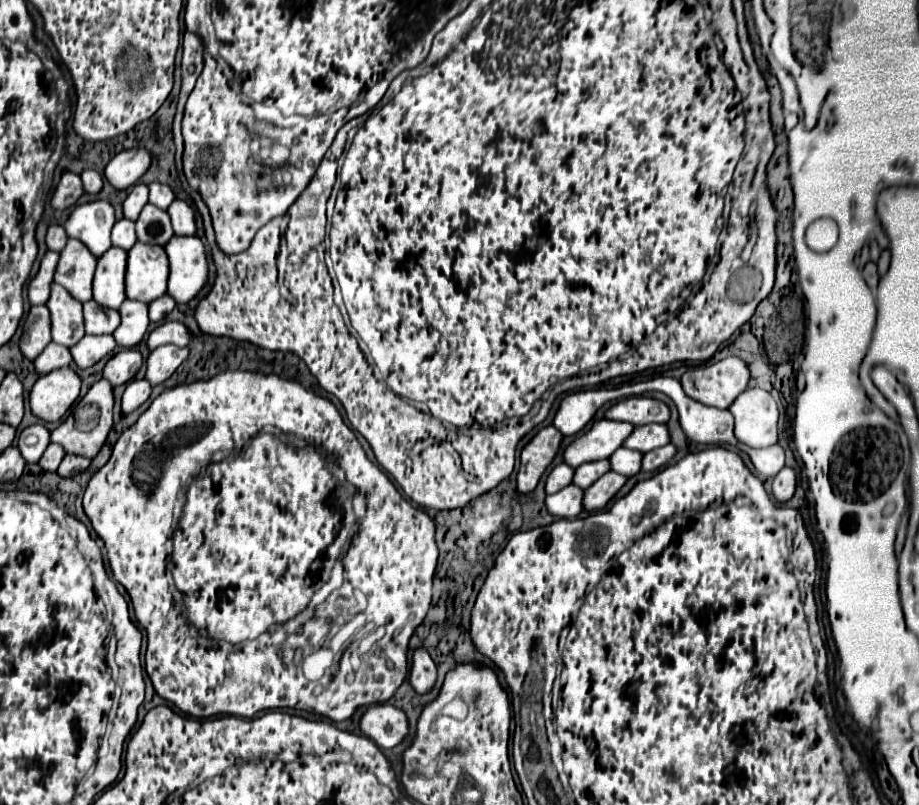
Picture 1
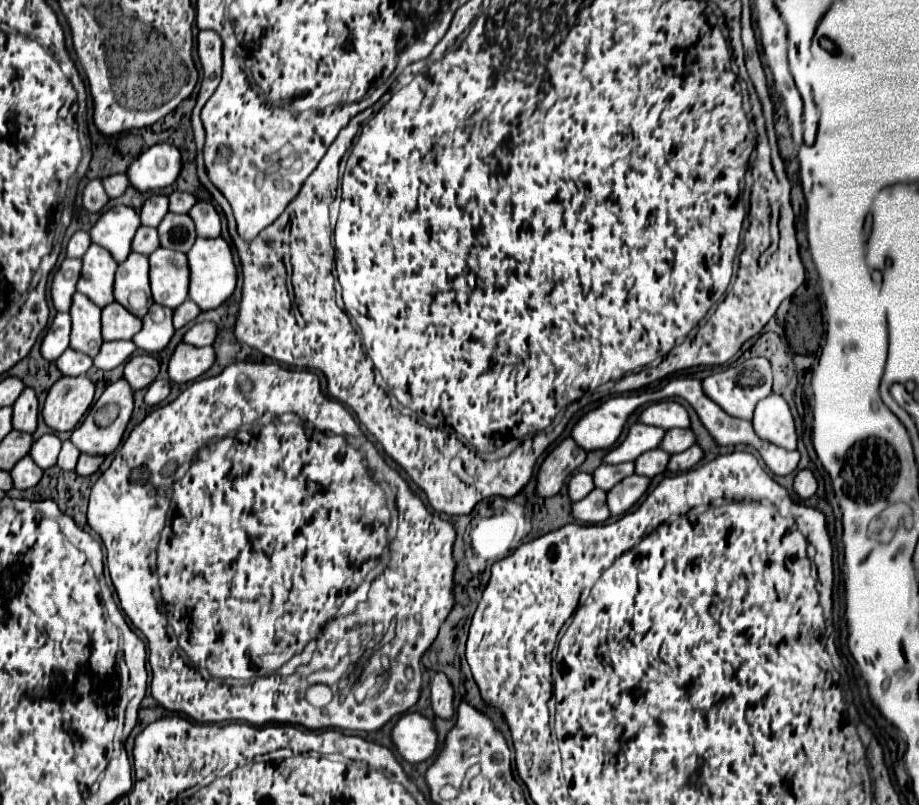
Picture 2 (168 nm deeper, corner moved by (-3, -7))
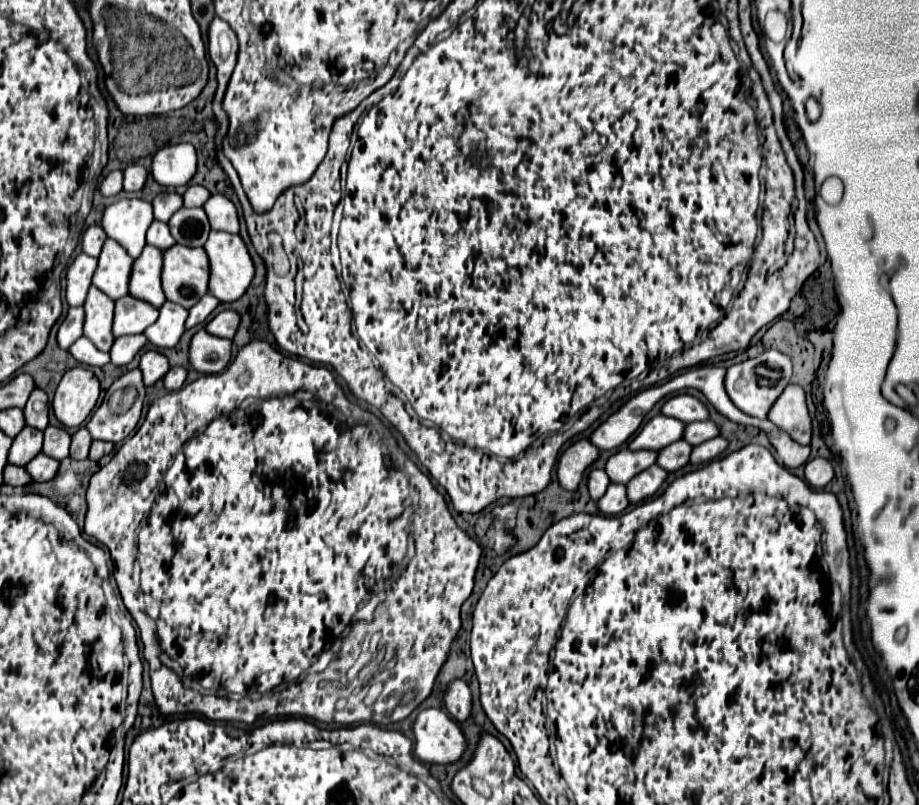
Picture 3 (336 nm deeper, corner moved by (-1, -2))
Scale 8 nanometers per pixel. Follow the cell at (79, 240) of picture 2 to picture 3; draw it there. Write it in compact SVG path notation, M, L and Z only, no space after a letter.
M90 225L90 227L86 227L86 229L82 231L82 239L80 239L82 251L84 251L86 255L98 257L104 239L106 239L106 233L102 231L100 225Z

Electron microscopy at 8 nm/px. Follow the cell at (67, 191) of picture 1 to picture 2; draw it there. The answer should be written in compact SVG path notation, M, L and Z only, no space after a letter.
M100 180L88 182L88 186L84 188L82 200L84 200L84 208L88 212L100 212L110 202L110 198L108 198L108 194L106 194L106 190L104 190Z

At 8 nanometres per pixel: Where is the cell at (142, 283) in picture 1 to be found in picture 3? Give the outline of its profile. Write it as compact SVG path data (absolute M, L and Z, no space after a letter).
M172 245L164 251L162 291L168 301L192 307L208 287L208 257L202 249Z

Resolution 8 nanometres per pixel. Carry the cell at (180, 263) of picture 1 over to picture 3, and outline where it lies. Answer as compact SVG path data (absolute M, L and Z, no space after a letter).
M212 231L210 239L204 243L204 251L206 251L208 261L210 261L208 293L214 295L222 303L240 299L244 295L244 291L248 289L252 277L254 277L254 263L252 263L250 255L248 255L248 249L246 249L246 243L242 241L242 237L232 235L232 233Z

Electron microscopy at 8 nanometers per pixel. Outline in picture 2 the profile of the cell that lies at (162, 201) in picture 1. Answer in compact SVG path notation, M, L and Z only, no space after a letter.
M172 192L170 194L170 212L176 212L176 214L186 214L194 204L196 204L196 196L188 194L188 192Z

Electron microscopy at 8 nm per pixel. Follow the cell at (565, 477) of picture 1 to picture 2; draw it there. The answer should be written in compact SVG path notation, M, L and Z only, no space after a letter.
M578 472L570 478L568 482L568 494L572 498L572 502L578 502L582 498L586 498L592 490L594 490L594 480L592 480L592 474L586 474L586 472Z

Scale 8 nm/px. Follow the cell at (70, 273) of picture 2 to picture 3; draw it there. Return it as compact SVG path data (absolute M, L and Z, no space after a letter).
M80 253L74 257L66 271L66 301L70 307L78 307L86 299L86 291L92 281L92 273L96 269L96 257Z

